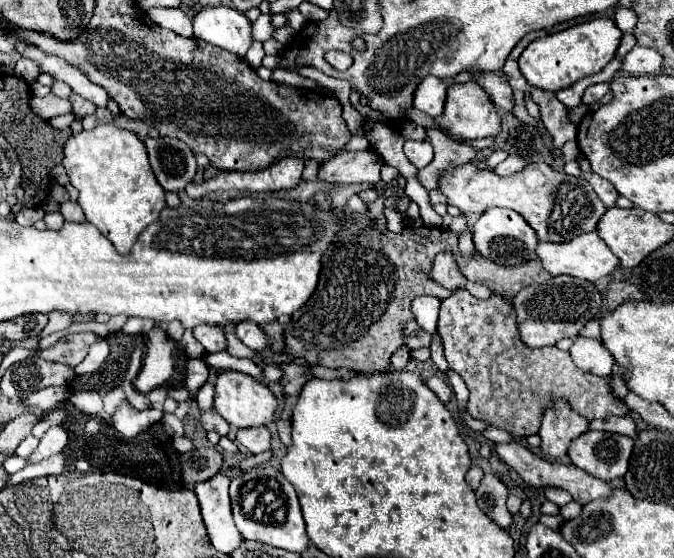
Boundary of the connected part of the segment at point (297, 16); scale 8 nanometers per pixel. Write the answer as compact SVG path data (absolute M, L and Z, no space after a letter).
M297 8L287 10L287 12L285 12L285 16L287 16L287 26L289 26L289 28L293 28L295 32L299 32L299 30L305 26L305 18L301 16L301 12L299 12Z

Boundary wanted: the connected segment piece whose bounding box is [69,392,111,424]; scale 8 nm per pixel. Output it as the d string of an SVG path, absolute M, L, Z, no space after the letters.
M77 392L77 394L71 394L69 400L81 412L97 416L105 424L111 424L111 416L107 416L107 412L103 410L103 400L97 392Z

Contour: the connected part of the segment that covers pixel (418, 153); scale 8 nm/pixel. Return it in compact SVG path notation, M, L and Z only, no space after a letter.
M405 140L405 156L415 164L417 168L425 168L433 160L433 146L425 140Z

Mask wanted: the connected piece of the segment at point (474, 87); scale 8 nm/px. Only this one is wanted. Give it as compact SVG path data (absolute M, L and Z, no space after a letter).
M465 82L465 84L451 84L447 86L447 108L445 112L435 118L435 122L451 132L457 138L463 140L475 140L475 138L487 138L487 136L497 136L497 132L501 130L501 116L493 104L493 100L489 100L491 96L481 88L481 84L475 82Z

